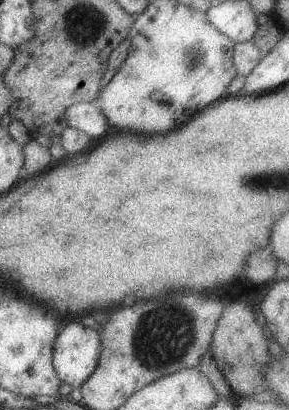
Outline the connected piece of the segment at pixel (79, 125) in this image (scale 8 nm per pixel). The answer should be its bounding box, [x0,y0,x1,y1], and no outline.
[65,102,109,142]

